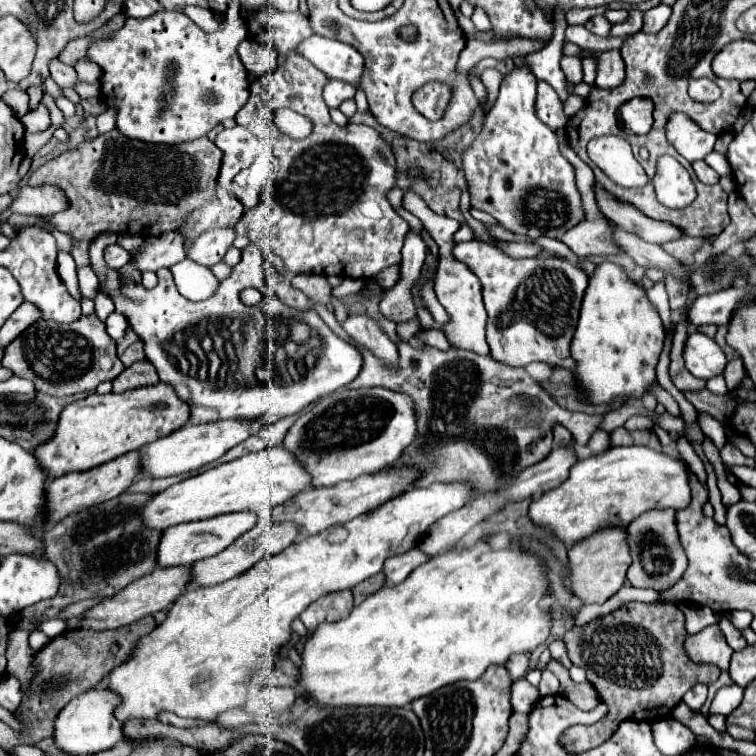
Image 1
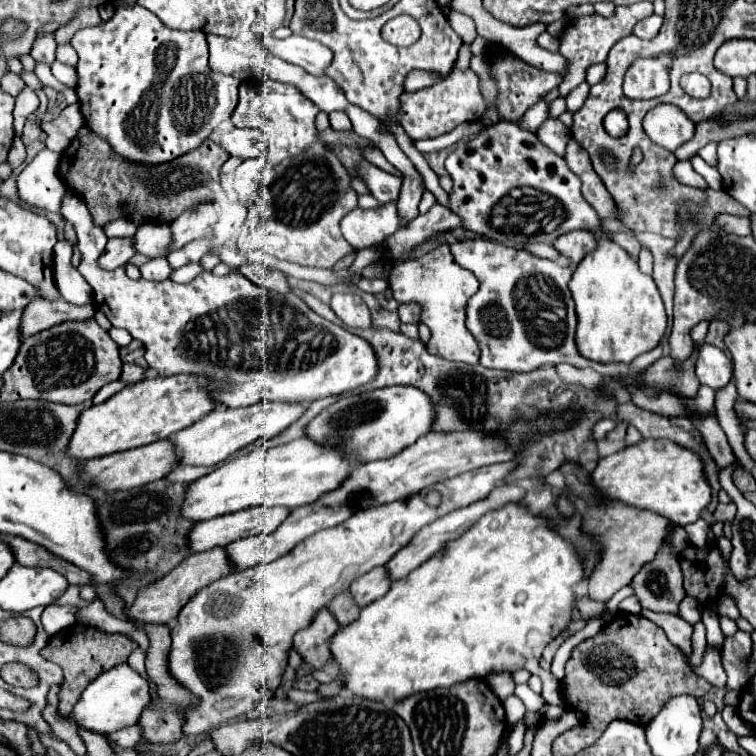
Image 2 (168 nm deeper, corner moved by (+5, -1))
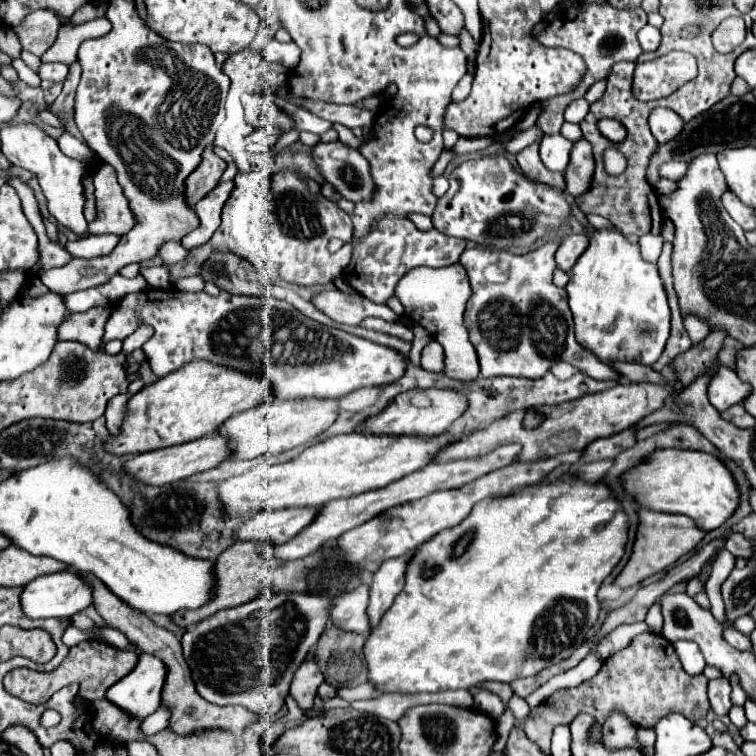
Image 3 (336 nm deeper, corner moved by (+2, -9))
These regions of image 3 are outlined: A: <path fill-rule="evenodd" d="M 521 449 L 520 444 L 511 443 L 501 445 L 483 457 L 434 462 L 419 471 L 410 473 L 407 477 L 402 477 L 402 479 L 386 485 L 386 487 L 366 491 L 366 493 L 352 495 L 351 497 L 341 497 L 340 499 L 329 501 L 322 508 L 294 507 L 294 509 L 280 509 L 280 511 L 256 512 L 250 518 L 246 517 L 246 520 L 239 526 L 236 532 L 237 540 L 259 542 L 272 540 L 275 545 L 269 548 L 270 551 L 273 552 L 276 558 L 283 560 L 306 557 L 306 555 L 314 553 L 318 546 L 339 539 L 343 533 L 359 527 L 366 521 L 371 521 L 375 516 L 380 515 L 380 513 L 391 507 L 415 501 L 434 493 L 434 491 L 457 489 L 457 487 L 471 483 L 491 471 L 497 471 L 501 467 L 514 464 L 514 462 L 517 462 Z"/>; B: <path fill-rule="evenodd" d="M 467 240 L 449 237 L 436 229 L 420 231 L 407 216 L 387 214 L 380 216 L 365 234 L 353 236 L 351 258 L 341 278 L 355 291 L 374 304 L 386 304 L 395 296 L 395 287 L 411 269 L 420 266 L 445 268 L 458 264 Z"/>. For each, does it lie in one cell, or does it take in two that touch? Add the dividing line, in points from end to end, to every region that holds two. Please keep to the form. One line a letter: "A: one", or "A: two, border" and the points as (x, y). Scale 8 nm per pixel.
A: two, border (320, 508), (317, 515), (292, 539), (281, 544), (275, 544)
B: one

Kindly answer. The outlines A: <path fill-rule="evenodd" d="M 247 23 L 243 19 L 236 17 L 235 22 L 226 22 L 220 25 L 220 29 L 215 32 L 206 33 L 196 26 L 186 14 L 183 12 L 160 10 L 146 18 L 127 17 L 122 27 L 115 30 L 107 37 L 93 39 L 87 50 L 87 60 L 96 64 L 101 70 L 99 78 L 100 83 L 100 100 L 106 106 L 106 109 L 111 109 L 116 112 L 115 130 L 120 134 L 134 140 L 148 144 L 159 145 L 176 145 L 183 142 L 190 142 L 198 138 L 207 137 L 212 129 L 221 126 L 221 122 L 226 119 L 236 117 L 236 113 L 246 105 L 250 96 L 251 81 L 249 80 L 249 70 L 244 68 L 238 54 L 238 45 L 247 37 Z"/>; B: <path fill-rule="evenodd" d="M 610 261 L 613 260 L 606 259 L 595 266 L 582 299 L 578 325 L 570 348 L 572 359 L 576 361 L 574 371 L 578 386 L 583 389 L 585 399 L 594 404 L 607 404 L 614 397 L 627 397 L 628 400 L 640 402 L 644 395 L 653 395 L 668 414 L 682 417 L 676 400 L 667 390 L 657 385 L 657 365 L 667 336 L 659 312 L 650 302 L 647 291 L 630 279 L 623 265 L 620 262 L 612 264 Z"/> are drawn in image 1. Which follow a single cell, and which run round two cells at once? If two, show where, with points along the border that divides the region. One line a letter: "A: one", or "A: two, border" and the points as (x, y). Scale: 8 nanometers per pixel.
A: one
B: one

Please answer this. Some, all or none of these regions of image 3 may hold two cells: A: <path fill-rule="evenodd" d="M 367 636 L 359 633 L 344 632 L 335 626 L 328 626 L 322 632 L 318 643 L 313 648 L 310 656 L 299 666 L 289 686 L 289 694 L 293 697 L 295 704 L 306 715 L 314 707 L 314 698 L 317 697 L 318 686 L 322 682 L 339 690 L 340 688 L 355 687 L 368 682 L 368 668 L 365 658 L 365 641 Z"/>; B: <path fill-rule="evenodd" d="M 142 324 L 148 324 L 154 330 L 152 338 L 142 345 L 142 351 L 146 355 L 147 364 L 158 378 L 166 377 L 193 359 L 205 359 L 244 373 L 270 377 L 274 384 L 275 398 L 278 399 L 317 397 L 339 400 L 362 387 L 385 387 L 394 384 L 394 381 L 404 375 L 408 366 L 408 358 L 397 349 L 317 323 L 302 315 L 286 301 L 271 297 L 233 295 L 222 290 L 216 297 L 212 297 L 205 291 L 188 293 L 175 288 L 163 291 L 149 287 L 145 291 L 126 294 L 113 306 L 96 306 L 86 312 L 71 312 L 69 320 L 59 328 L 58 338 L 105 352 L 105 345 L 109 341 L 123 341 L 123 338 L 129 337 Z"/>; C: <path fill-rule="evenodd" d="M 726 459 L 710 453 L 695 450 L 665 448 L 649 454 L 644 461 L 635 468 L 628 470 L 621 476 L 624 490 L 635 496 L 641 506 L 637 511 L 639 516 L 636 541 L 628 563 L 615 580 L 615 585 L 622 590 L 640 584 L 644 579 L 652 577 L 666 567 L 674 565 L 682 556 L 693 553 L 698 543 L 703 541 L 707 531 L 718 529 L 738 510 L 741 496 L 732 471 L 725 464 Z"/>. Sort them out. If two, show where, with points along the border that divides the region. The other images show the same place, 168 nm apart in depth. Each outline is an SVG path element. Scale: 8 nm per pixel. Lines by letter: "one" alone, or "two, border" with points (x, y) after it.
A: two, border (310, 654), (322, 675), (323, 681)
B: two, border (113, 306), (105, 322), (97, 349)
C: two, border (640, 507), (652, 508), (661, 512), (685, 514), (706, 531)

